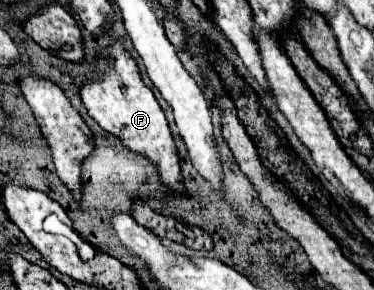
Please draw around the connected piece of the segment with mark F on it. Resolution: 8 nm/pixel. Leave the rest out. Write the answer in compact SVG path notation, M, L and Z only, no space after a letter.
M117 39L113 45L109 45L109 53L115 59L115 65L111 67L107 59L101 59L99 55L95 57L97 65L97 79L89 79L81 87L81 99L87 107L87 113L105 129L107 133L113 133L133 149L135 153L141 153L149 157L161 173L161 181L171 189L171 191L181 191L181 173L179 173L179 157L175 149L173 135L169 131L167 119L153 95L153 91L143 83L141 71L131 57L129 49L125 47L123 39Z

